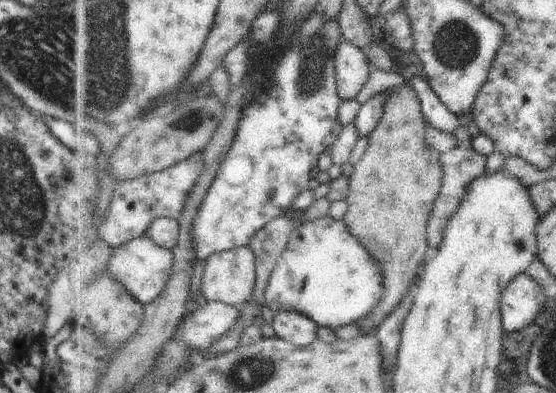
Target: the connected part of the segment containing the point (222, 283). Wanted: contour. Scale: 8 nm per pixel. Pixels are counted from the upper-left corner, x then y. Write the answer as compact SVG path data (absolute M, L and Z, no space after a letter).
M251 245L215 254L207 262L201 292L207 302L225 302L242 308L249 303L257 292L258 255Z

